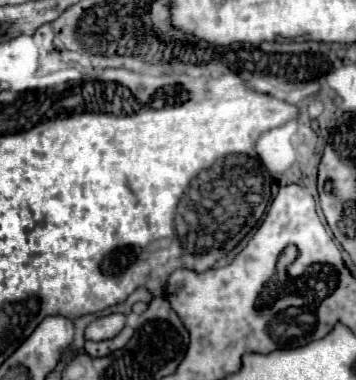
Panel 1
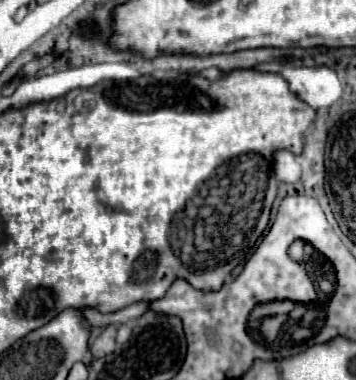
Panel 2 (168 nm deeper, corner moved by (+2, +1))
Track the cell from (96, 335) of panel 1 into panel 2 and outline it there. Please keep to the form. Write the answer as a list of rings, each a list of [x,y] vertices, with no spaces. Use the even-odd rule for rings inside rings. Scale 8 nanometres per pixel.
[[[107,325],[101,331],[101,335],[91,345],[93,357],[103,357],[103,355],[109,355],[111,351],[115,351],[115,333],[117,333],[115,325]]]

